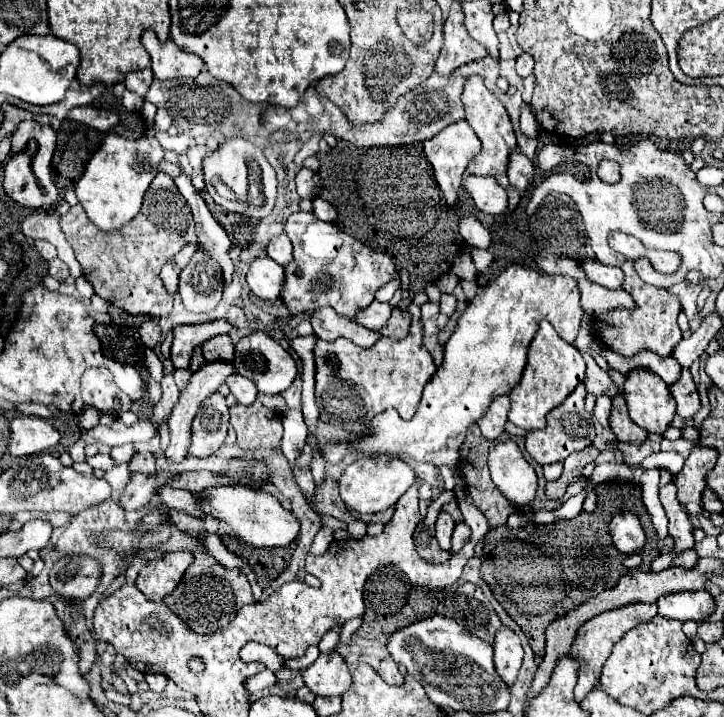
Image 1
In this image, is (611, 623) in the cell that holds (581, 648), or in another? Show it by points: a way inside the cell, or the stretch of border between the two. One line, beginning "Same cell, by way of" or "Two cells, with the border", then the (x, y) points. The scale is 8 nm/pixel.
Same cell, by way of (598, 637)

